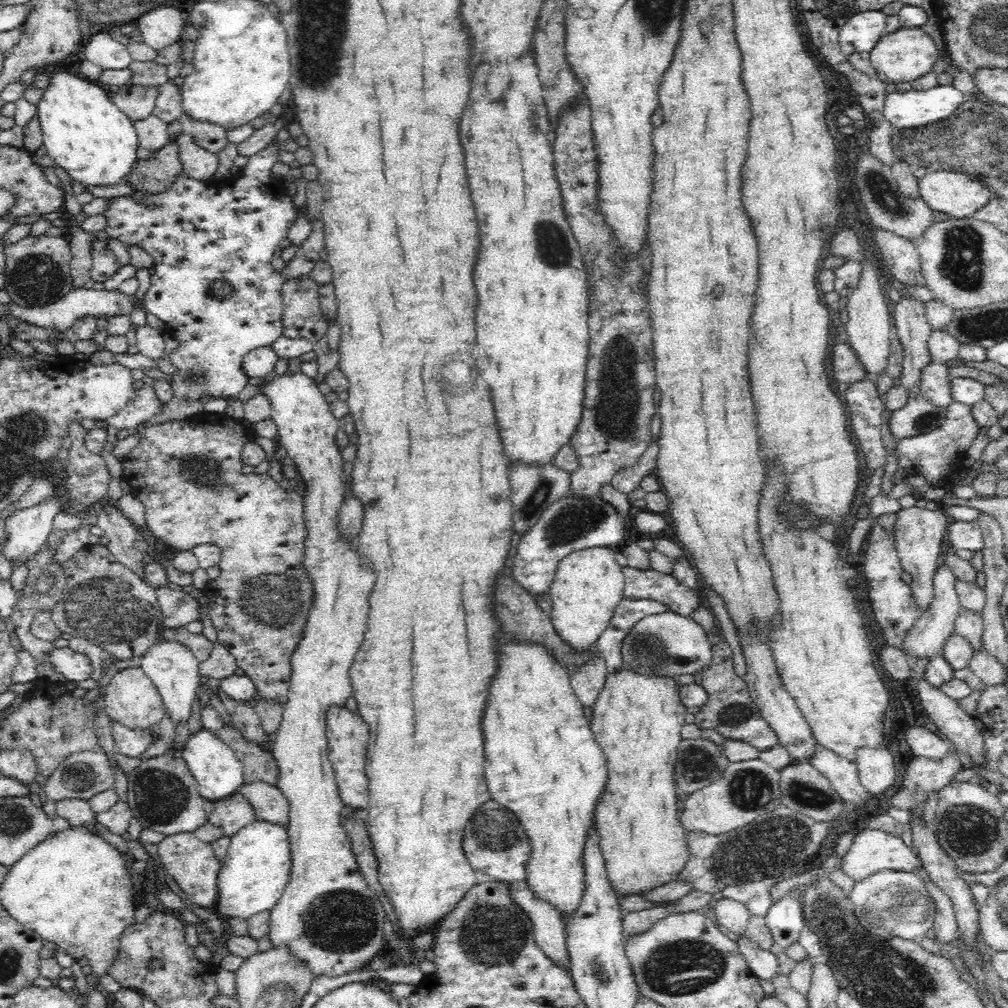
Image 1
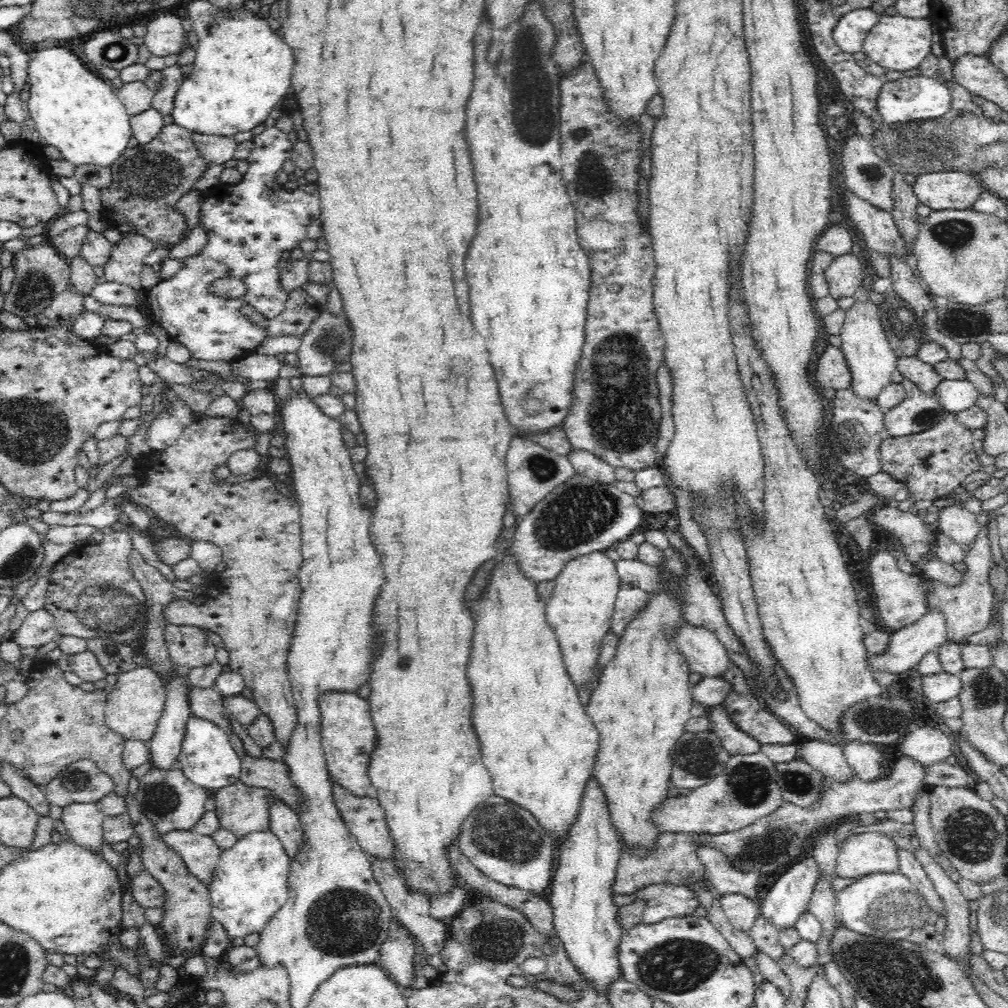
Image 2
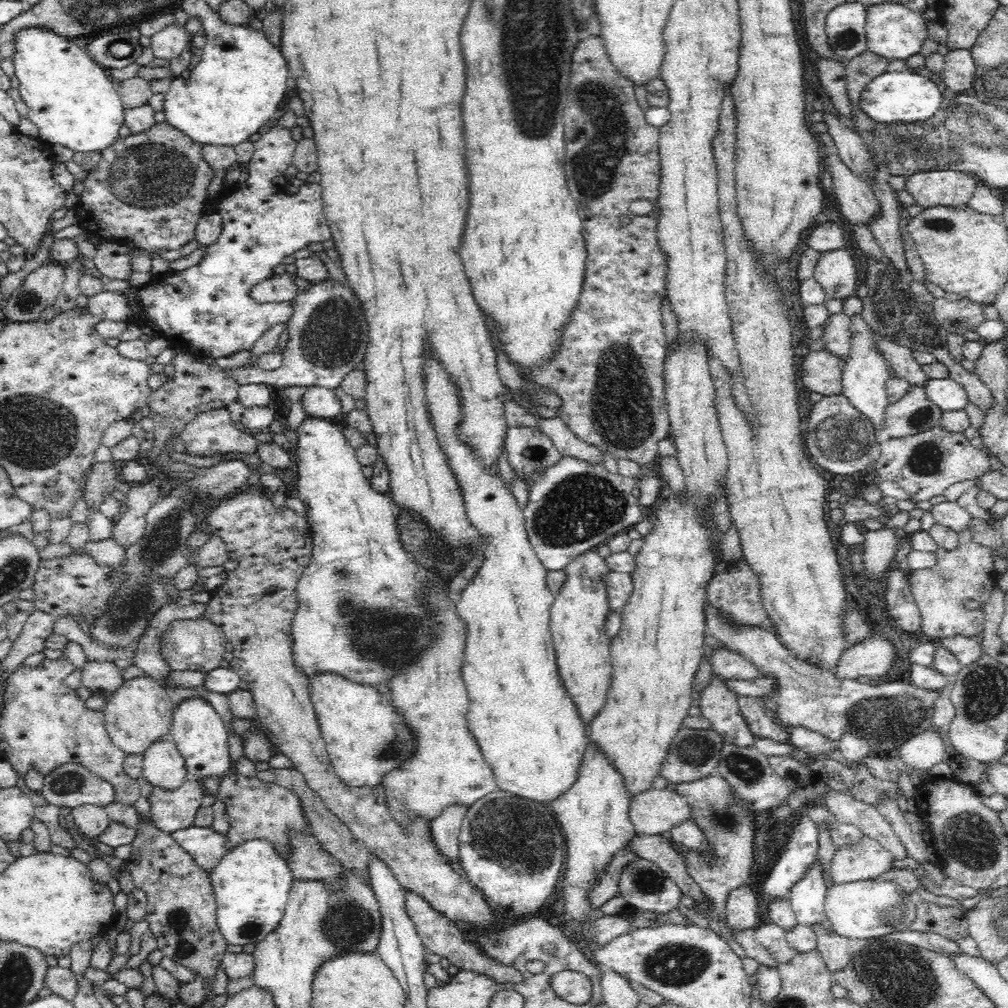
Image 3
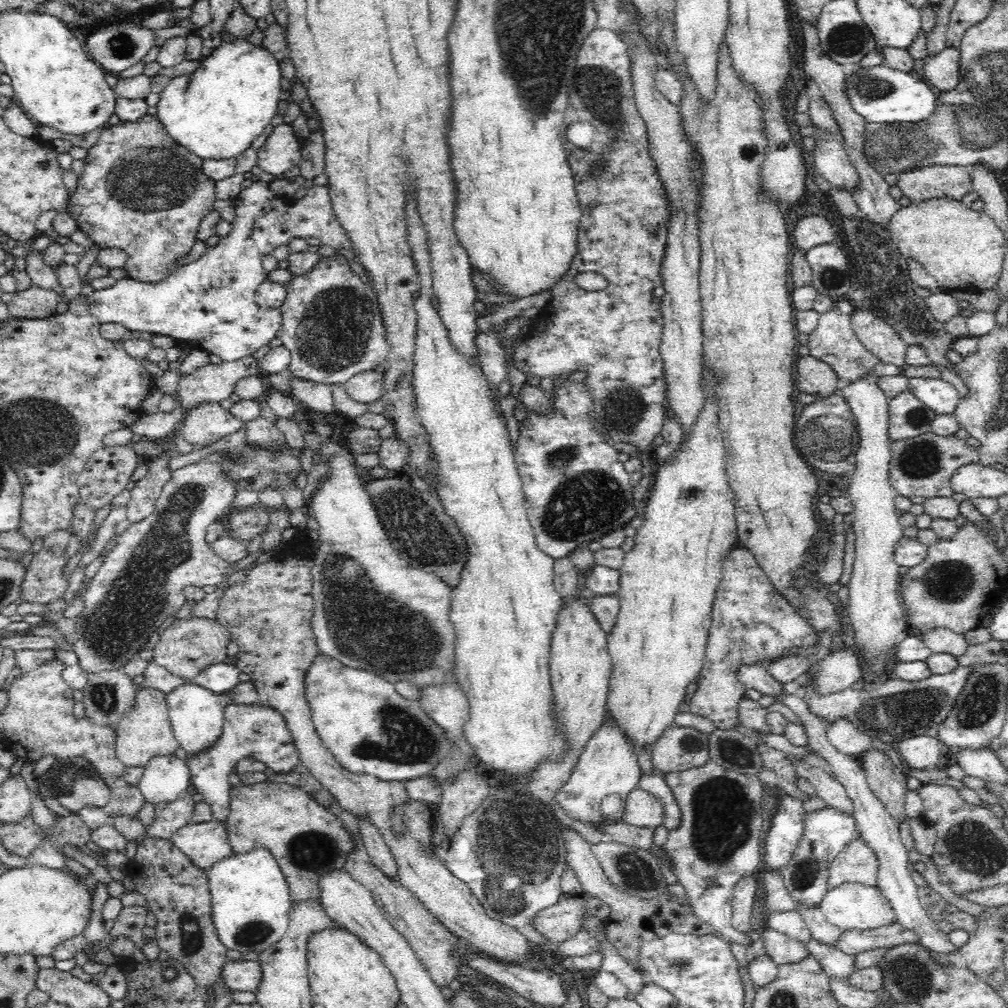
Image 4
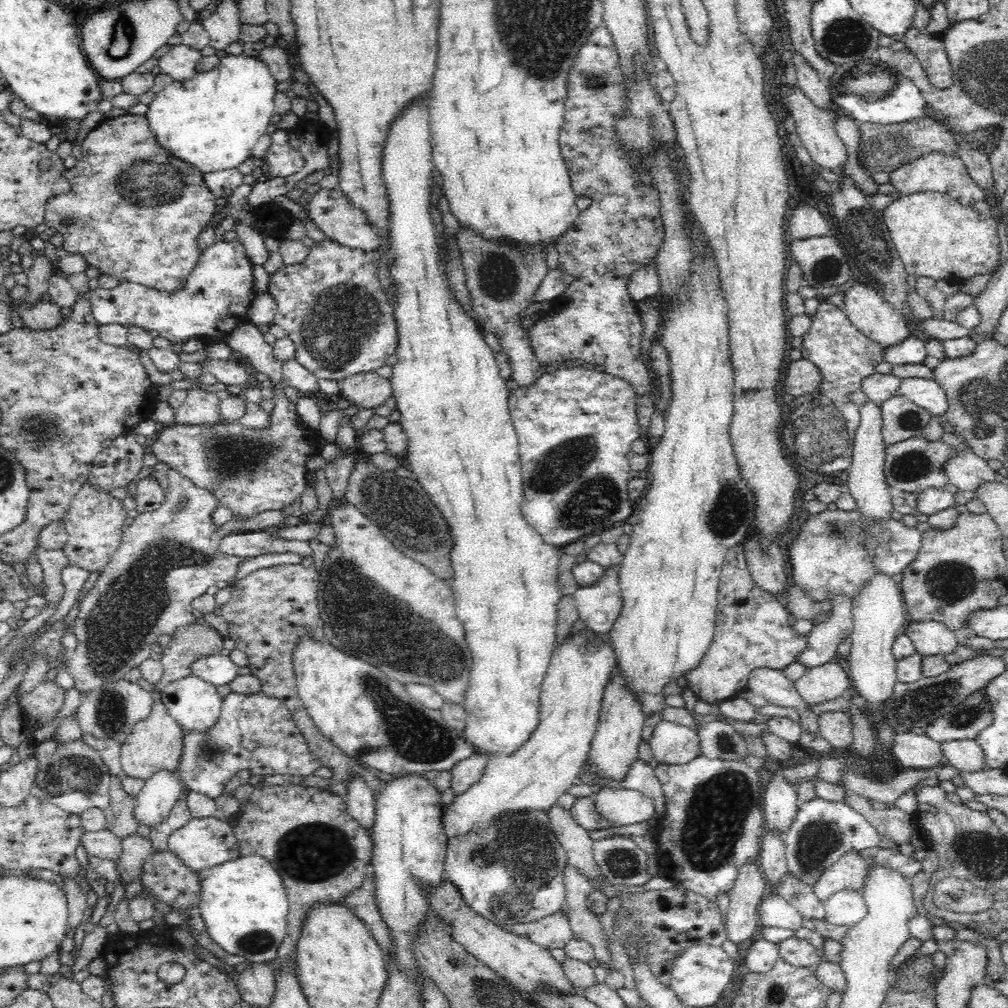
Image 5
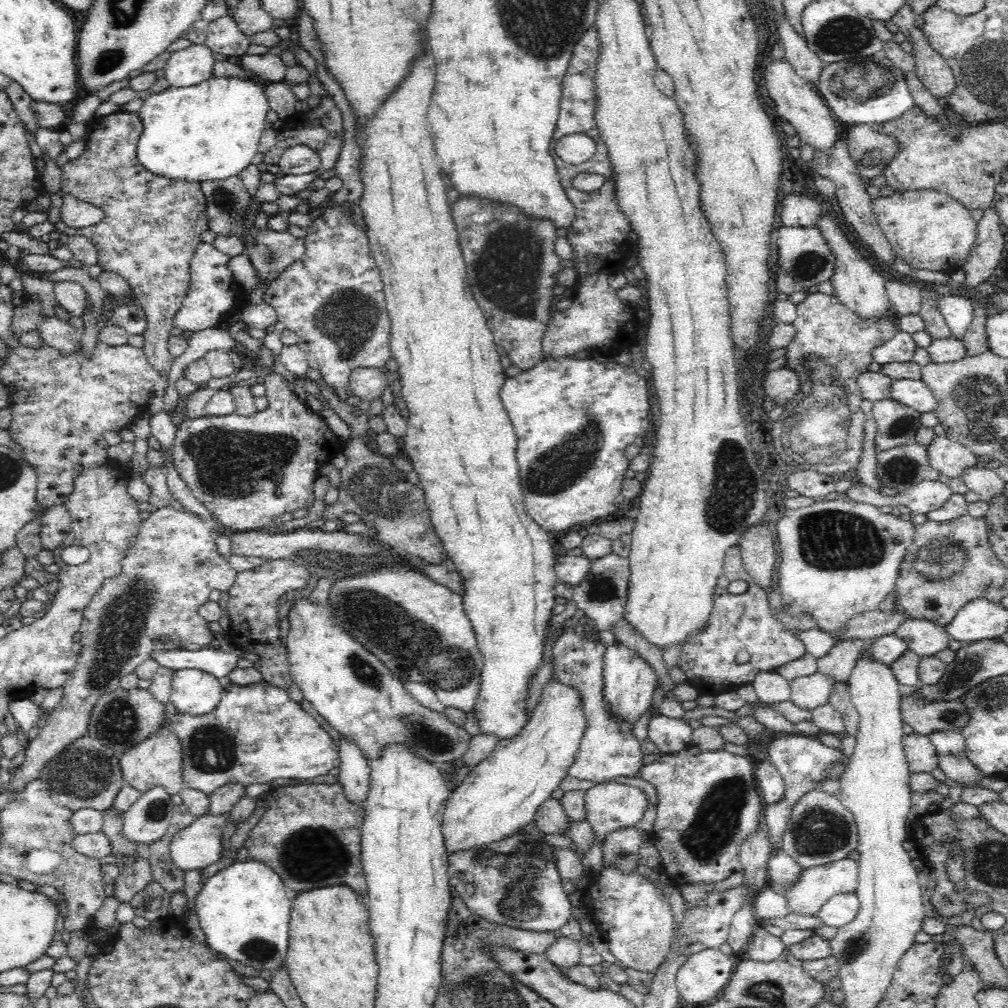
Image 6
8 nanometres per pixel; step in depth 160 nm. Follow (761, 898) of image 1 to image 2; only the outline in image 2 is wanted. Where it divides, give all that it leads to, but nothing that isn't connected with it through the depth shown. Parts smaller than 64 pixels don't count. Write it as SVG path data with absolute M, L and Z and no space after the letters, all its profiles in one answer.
M702 847L697 852L701 863L705 865L705 876L714 888L722 894L742 894L758 903L757 884L758 873L744 872L738 867L731 866L730 859L726 858L722 852L714 850L714 847Z

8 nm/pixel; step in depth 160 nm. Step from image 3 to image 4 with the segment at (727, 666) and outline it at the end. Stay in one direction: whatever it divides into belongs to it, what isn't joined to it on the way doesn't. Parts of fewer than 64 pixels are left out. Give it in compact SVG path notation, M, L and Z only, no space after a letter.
M742 664L736 672L736 677L740 679L740 682L744 683L744 686L748 688L754 688L758 690L760 694L770 694L777 698L777 703L784 706L788 706L790 710L796 713L798 720L803 724L807 740L807 748L810 752L821 756L828 761L830 767L835 773L835 778L838 782L842 783L847 790L847 795L853 800L853 817L856 819L857 827L861 833L861 839L873 849L879 860L879 869L877 872L877 886L881 888L883 895L887 898L891 907L897 915L896 922L900 923L904 928L913 930L919 938L921 945L936 951L936 953L944 953L949 955L958 950L958 947L948 938L948 935L942 932L942 929L938 929L936 921L932 917L928 916L928 913L924 913L922 905L919 901L917 893L917 885L912 881L910 877L911 872L908 870L908 851L902 843L900 838L900 830L896 821L886 813L882 801L876 797L874 791L868 786L866 780L865 771L861 768L861 764L858 758L842 754L834 745L827 739L825 731L826 722L820 717L812 713L808 703L802 699L802 696L796 696L787 694L784 692L784 683L776 680L768 673L763 665L754 664Z

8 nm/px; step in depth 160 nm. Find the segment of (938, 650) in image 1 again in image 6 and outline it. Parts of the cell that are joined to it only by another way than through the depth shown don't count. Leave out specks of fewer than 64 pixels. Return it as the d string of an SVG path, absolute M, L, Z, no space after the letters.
M814 672L810 676L800 676L800 678L789 681L791 688L789 700L798 708L814 710L829 702L834 682L836 680L819 672Z

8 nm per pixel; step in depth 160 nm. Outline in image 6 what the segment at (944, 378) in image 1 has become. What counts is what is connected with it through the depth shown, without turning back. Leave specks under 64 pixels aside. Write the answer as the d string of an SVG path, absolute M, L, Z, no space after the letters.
M822 213L815 227L820 230L824 240L831 248L831 253L835 256L835 267L830 282L834 286L833 292L838 300L846 304L846 307L858 315L858 318L866 319L866 322L873 322L874 319L885 319L886 315L897 317L885 291L886 280L884 276L874 269L870 260L866 260L860 251L854 248L852 242L846 238L830 214Z

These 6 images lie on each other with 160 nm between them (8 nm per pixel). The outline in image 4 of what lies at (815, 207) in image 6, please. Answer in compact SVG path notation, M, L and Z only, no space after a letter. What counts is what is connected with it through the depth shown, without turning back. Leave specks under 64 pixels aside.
M810 214L798 220L793 234L796 246L807 251L821 244L832 243L834 228L826 217L820 214Z

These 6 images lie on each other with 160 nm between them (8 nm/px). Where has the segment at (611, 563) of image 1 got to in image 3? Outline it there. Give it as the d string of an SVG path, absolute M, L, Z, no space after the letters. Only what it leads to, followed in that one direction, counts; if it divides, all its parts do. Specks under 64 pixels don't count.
M594 550L574 558L564 571L567 577L551 604L549 626L559 675L587 726L602 708L611 680L611 639L605 634L606 616L611 609L606 594L606 577L610 569L606 558Z

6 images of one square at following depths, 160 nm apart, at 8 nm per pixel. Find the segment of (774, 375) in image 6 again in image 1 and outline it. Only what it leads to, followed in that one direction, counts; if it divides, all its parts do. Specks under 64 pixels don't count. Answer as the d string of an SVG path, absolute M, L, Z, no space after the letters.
M846 342L832 346L832 378L838 382L854 384L867 378L865 365L857 357L857 353Z

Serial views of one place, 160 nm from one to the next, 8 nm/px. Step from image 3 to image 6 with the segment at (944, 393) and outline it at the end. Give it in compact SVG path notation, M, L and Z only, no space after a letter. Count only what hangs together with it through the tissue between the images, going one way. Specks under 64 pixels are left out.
M893 380L891 382L889 398L905 404L914 410L932 412L937 405L934 393L922 380Z

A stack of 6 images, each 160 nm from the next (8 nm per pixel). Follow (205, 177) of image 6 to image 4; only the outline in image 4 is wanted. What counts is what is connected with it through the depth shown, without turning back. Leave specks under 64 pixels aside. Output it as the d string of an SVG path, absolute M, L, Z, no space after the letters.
M234 38L234 42L223 42L208 56L202 58L198 69L192 75L182 75L171 82L159 94L157 114L166 132L178 145L199 156L202 160L224 160L235 158L251 148L254 140L278 117L282 84L280 64L272 52L248 43L247 39Z

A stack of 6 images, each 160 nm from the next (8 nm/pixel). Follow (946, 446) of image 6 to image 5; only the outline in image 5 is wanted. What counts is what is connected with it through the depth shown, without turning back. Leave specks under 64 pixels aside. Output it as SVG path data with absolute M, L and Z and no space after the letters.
M962 451L961 454L954 455L952 459L945 460L945 475L951 485L956 486L959 490L967 492L972 496L978 492L978 488L982 484L992 484L996 481L996 471L994 471L987 463L986 459L974 454L974 451Z

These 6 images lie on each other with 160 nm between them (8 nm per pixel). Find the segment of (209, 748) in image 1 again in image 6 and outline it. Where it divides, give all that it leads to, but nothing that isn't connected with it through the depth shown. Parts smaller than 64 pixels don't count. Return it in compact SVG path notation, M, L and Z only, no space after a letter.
M198 669L175 670L170 702L183 715L205 715L221 699L222 685L212 675Z

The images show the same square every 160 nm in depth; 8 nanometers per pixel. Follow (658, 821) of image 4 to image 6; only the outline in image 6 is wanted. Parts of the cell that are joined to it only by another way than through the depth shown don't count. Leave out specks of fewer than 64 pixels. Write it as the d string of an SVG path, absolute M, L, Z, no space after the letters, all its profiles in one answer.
M618 780L597 784L585 792L585 820L593 828L593 845L581 859L585 871L590 874L602 870L602 840L612 831L634 827L646 812L648 802L648 796L643 790L626 783L620 783Z

